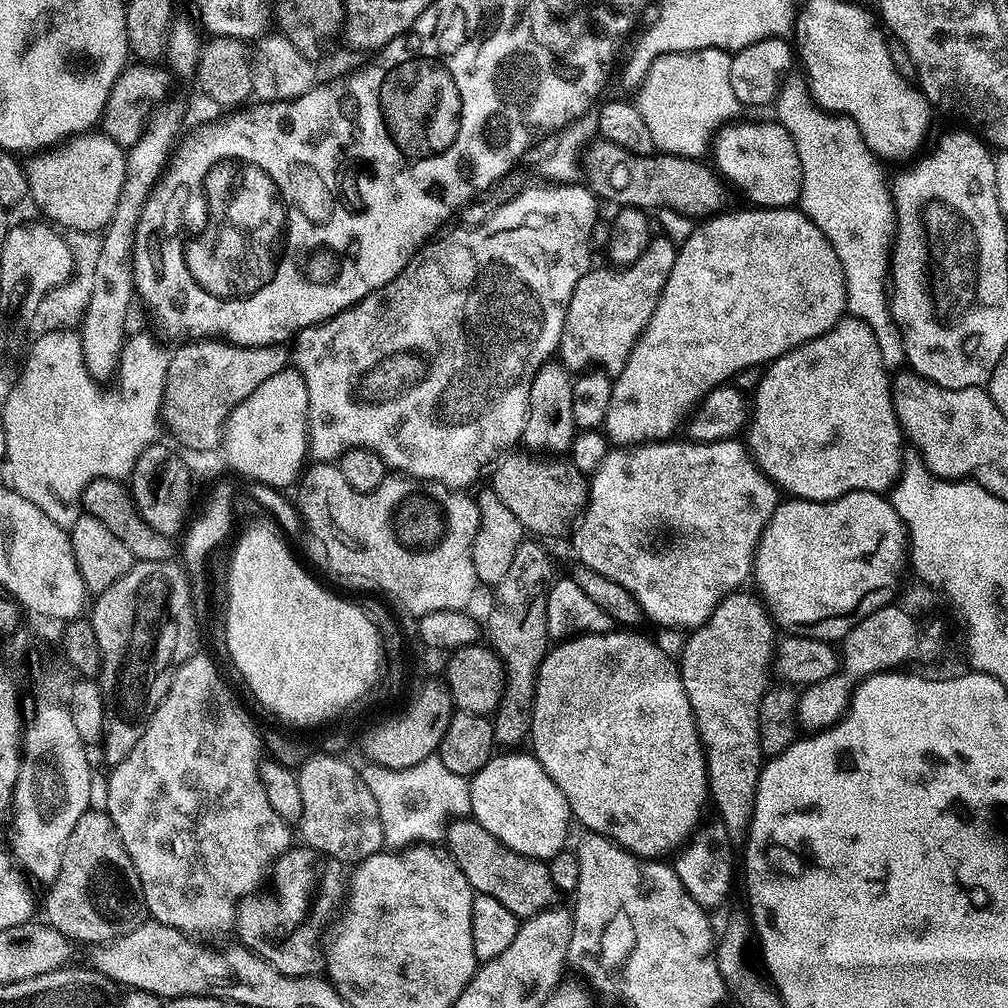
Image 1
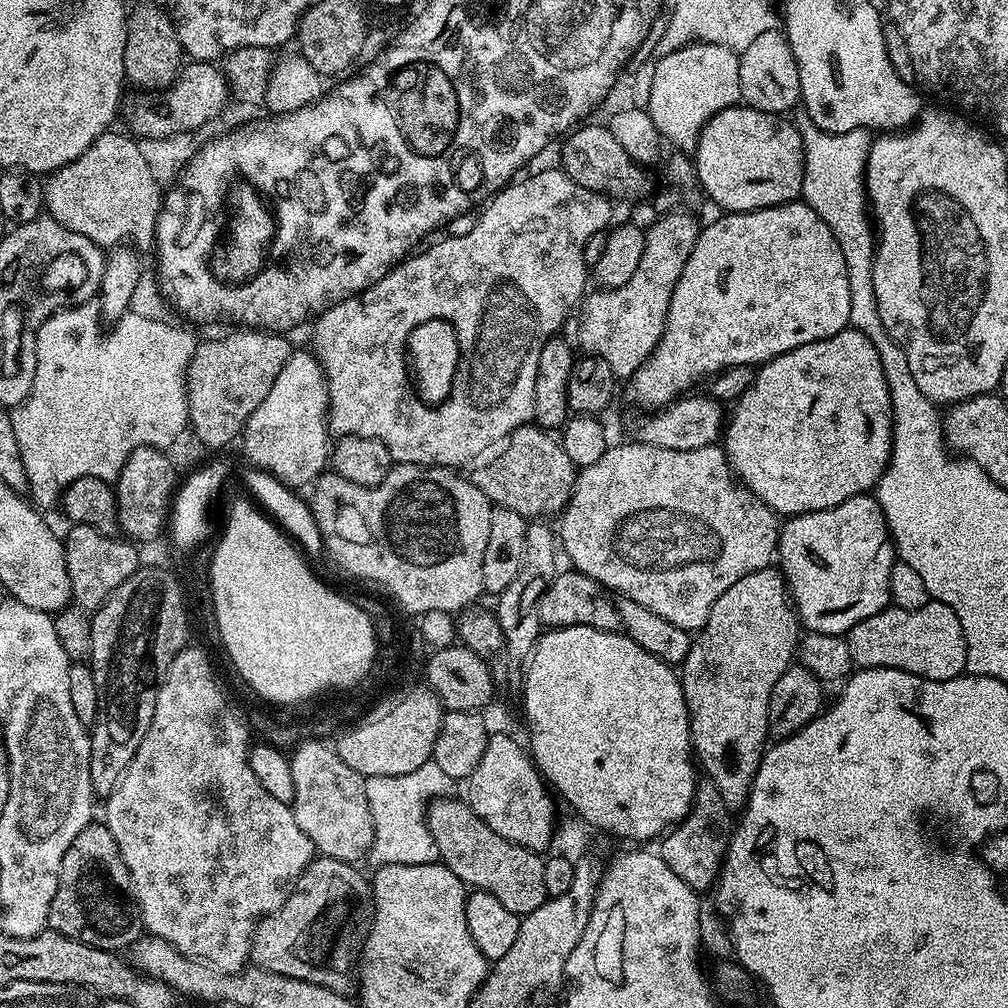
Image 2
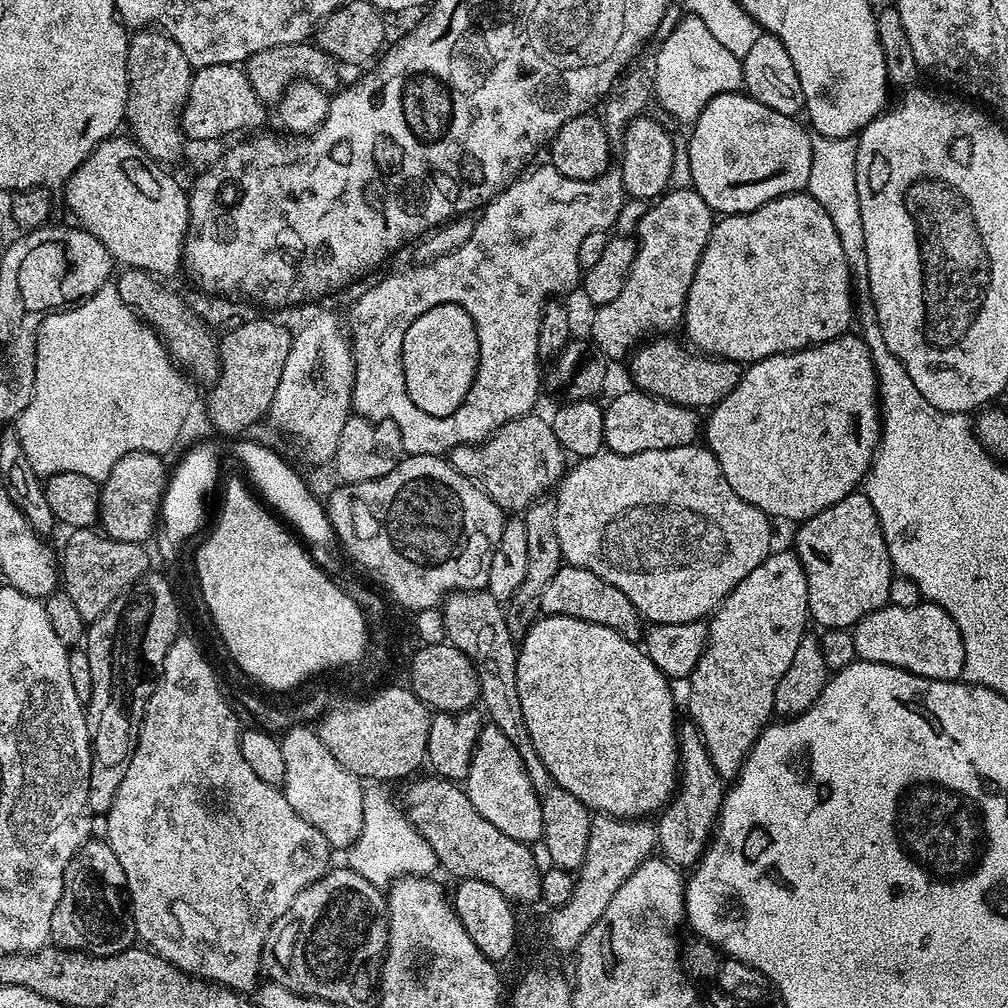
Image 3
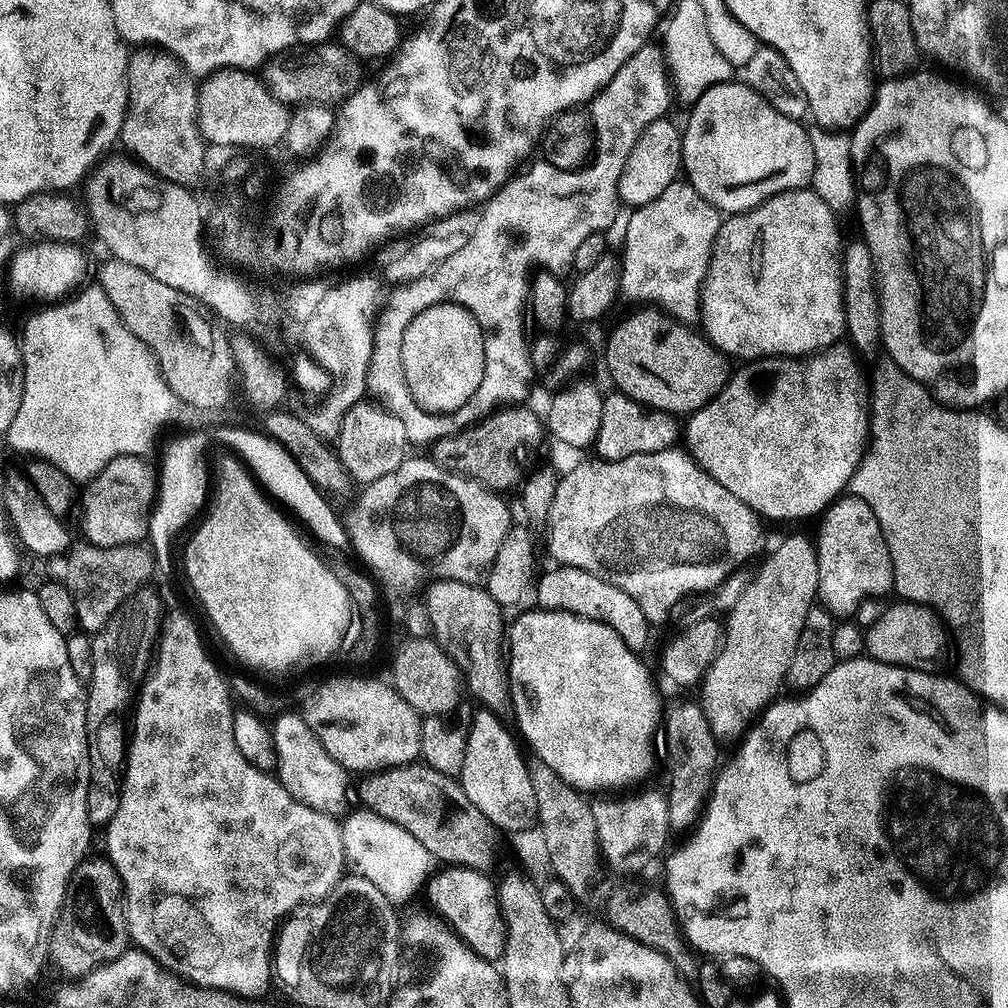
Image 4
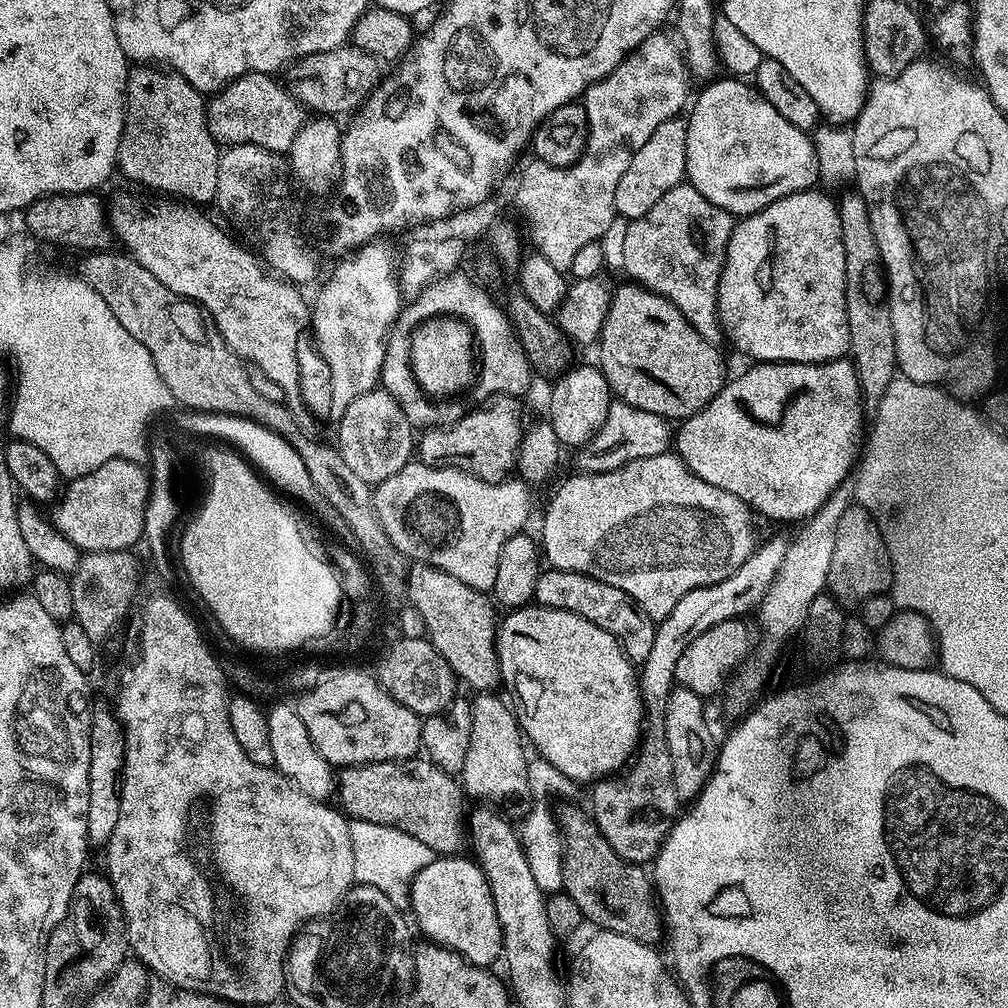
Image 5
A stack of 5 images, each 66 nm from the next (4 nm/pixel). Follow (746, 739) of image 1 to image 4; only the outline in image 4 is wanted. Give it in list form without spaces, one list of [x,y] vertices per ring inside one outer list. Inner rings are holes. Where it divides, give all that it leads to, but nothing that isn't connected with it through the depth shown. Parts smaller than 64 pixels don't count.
[[[788,536],[781,542],[780,548],[776,548],[764,560],[764,565],[757,570],[749,579],[746,590],[738,598],[738,602],[732,608],[732,611],[727,613],[725,623],[722,628],[722,643],[716,655],[712,659],[712,663],[707,667],[707,671],[703,675],[702,683],[699,685],[700,697],[698,703],[701,710],[706,716],[706,722],[710,726],[710,730],[716,735],[717,741],[724,742],[724,740],[739,741],[744,733],[752,727],[754,721],[759,717],[760,713],[773,703],[781,695],[780,687],[785,687],[786,681],[784,675],[786,670],[790,670],[790,658],[794,658],[794,646],[798,646],[798,638],[802,634],[802,625],[806,623],[806,614],[817,603],[818,597],[816,591],[818,590],[818,560],[816,558],[816,546],[811,539],[808,540],[804,536]]]

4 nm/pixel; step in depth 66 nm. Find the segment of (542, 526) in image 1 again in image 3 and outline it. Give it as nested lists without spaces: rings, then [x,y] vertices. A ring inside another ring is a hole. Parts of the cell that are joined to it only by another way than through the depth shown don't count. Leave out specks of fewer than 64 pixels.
[[[536,415],[519,416],[506,422],[487,440],[478,444],[459,444],[450,453],[452,468],[479,486],[508,514],[523,513],[525,508],[551,493],[564,479],[564,447],[558,438],[554,438],[551,423]]]

